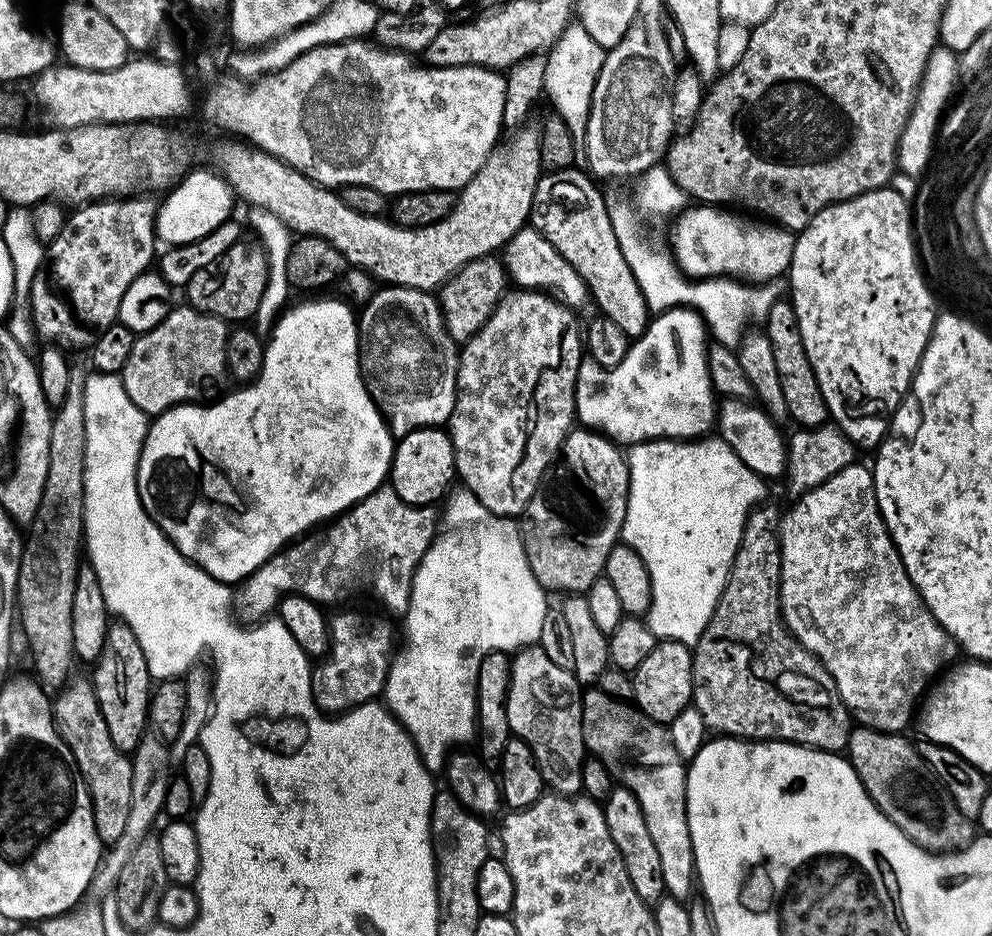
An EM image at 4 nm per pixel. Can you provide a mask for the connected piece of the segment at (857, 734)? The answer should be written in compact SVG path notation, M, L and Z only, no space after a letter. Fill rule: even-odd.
M867 726L855 727L848 738L848 747L846 749L849 764L858 774L859 780L862 781L865 790L868 792L868 796L871 799L878 798L880 800L877 806L880 809L886 808L890 812L888 818L902 829L903 833L910 837L914 843L922 846L928 852L957 851L975 839L976 828L968 828L968 836L966 837L966 826L960 822L960 818L958 818L958 814L954 810L950 814L950 826L934 832L926 824L922 824L920 819L896 812L892 800L886 796L890 781L896 781L899 773L904 768L916 766L917 758L914 758L914 756L917 752L915 745L905 738L906 736L901 733L880 732Z

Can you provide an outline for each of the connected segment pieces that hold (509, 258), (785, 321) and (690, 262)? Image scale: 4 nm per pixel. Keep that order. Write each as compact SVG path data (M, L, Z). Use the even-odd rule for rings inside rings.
M527 224L520 228L507 241L500 256L511 283L524 290L551 290L557 299L573 310L579 310L589 301L588 287L582 282L576 268L570 266L556 247L533 225Z
M781 300L771 307L764 319L764 332L771 342L789 419L795 420L795 425L804 428L816 428L818 425L824 424L829 417L828 410L821 392L818 390L813 370L805 356L800 331L797 328L797 318L789 301Z
M688 206L675 217L670 255L681 273L688 278L739 278L744 282L772 282L783 277L792 261L796 236L775 223L761 222L747 215L735 216L732 212L735 211L720 206Z

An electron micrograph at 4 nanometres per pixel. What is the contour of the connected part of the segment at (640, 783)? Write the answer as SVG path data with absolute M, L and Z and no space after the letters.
M588 690L582 699L585 749L604 763L613 777L634 794L657 850L664 891L674 900L687 901L693 895L696 876L696 859L688 825L688 778L685 761L675 752L669 729L656 724L635 707L610 698L605 692Z

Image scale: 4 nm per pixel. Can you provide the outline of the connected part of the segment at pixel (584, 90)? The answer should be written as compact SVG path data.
M572 22L552 45L546 56L545 95L552 100L555 113L560 115L570 127L570 132L578 148L584 146L591 98L595 82L603 66L605 53L605 49L594 42L582 23Z

